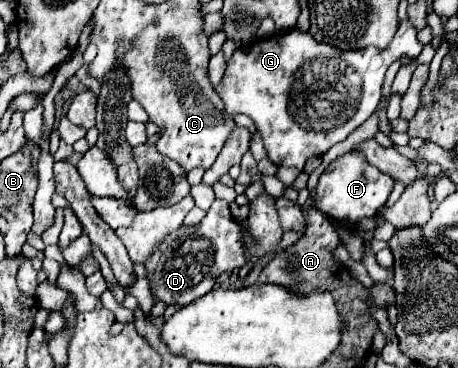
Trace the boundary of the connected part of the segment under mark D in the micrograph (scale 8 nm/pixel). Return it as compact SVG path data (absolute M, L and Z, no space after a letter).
M216 199L212 203L212 207L208 209L206 217L196 225L196 231L198 231L200 237L210 239L210 241L184 241L184 243L192 243L194 247L198 247L200 253L192 253L192 257L188 257L188 259L196 259L196 261L172 261L172 233L166 235L164 241L154 249L154 253L144 261L146 277L150 281L152 295L158 301L166 303L166 305L180 305L180 307L184 307L184 305L196 301L198 297L202 297L208 291L212 291L212 287L216 285L216 279L222 273L232 271L236 267L240 269L246 263L240 225L232 217L230 207L228 207L226 201Z

